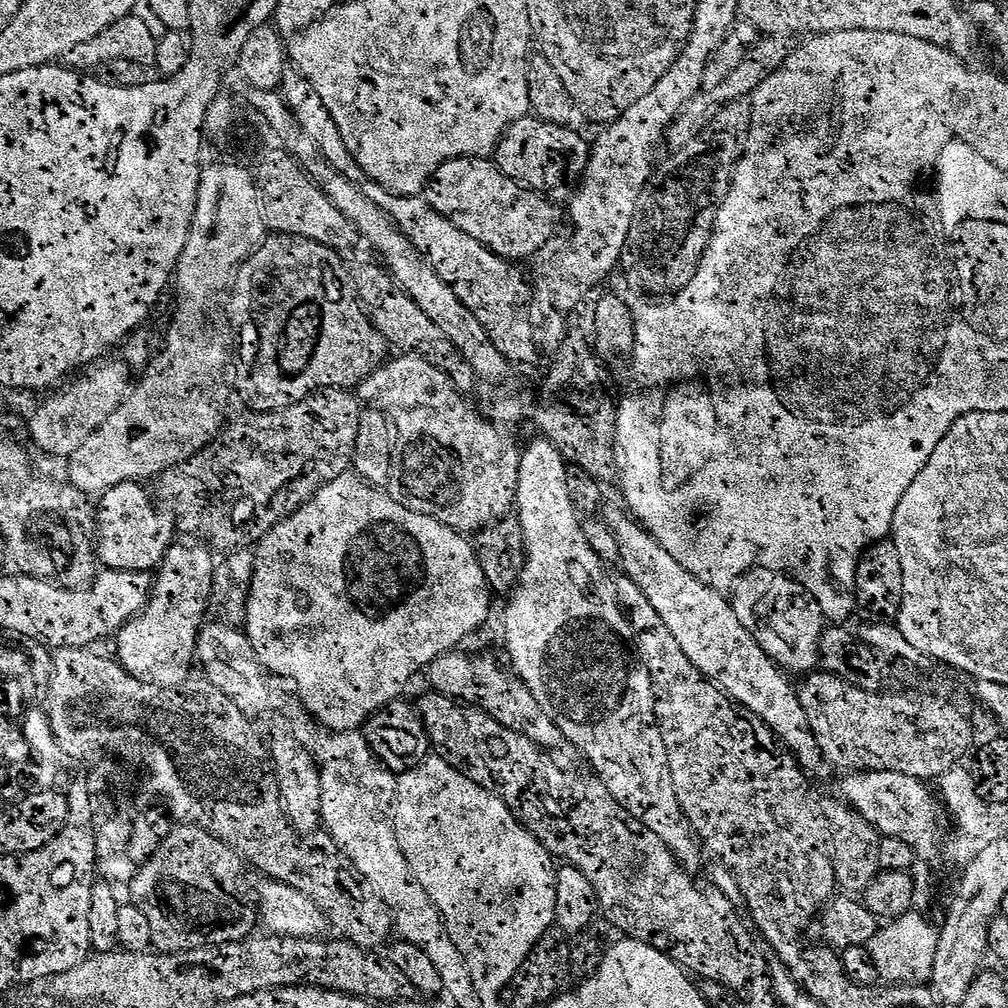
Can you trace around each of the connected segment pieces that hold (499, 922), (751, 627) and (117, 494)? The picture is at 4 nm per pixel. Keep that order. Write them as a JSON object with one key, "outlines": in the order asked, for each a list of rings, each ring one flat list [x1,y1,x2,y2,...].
{"outlines":[[[439,758,423,760,418,767,399,773,396,782,396,837,402,854,406,854,406,862,410,862,414,878,418,878,418,882,422,882,422,890,430,894,432,904,444,919,444,925,454,946,458,946,466,966,470,966,470,978,474,978,474,990,480,1002,494,1002,494,998,501,991,500,987,503,984,508,986,513,983,514,977,523,969,526,958,532,953,532,947,549,935,548,927,552,928,556,924,555,894,558,864,545,851,540,851,532,839,528,839,521,828,512,823,512,817,504,811,500,803,487,794,485,788,470,782,470,778,466,778,456,768,451,768,445,760]],[[757,566,749,572,744,572,730,589,730,601,740,623,764,650,765,654,785,673,794,676,804,676,817,669,819,665,821,634,826,627,819,599,815,593,808,592,801,584,783,572,768,566]],[[131,480,114,486,105,492,98,504,98,543,96,555,105,569,114,572,152,572,160,567,168,548,174,544,172,535,177,535,178,525,171,511,159,512,152,505,143,483]]]}

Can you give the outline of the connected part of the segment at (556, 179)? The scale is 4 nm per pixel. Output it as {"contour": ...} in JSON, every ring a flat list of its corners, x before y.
{"contour":[[529,114,522,117,504,131,496,144,494,163,502,174,525,188,539,193,549,192,553,200,567,201,567,186,577,185,587,168,590,144,578,132,572,132,560,125,542,121,539,117]]}

